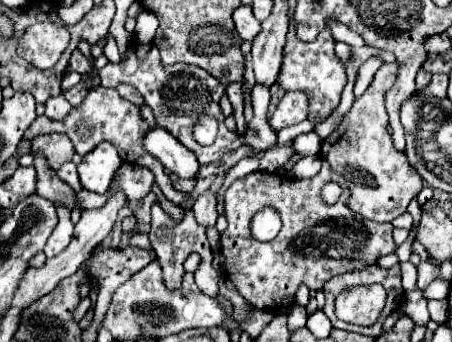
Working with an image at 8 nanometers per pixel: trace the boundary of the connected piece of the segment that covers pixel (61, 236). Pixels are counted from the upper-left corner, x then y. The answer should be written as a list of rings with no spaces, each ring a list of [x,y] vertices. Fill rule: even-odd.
[[[58,205],[58,217],[60,217],[60,223],[58,223],[58,227],[52,231],[52,235],[48,237],[48,243],[46,243],[46,247],[44,247],[46,257],[56,257],[58,253],[62,253],[62,251],[68,247],[70,239],[72,239],[72,229],[74,229],[74,225],[72,225],[72,221],[70,221],[70,211]]]

